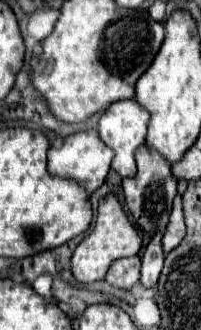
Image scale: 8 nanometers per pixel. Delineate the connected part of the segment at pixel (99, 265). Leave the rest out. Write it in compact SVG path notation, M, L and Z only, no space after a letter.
M108 195L104 199L100 199L98 205L98 217L96 217L96 225L92 229L92 233L76 247L74 255L72 255L72 273L80 283L94 283L106 277L108 267L112 265L112 261L120 259L120 257L130 257L130 255L138 255L138 251L142 249L142 237L136 231L136 227L130 223L130 219L126 217L122 203L118 201L116 195Z

